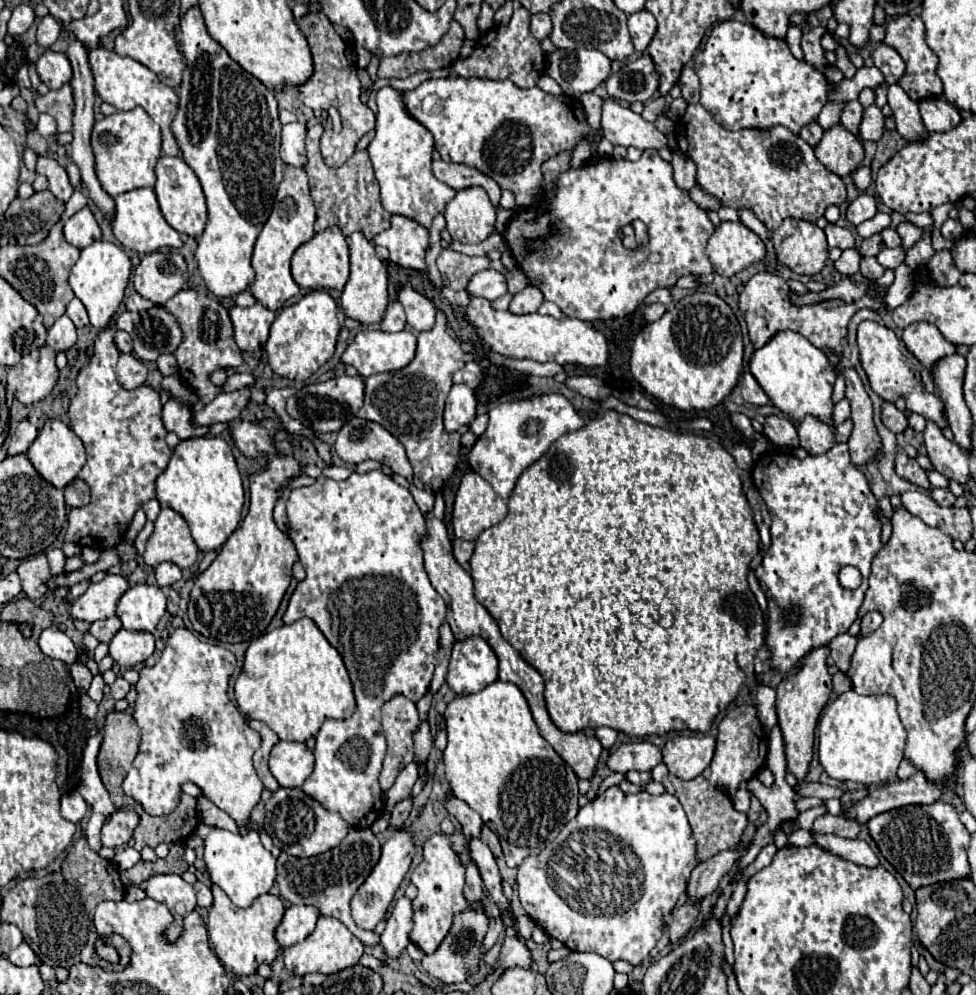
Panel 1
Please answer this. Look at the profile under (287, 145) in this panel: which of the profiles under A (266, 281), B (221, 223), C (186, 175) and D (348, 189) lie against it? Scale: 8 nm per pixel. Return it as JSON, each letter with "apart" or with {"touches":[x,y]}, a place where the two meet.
{"A":{"touches":[295,166]},"B":{"touches":[279,147]},"C":"apart","D":{"touches":[305,148]}}

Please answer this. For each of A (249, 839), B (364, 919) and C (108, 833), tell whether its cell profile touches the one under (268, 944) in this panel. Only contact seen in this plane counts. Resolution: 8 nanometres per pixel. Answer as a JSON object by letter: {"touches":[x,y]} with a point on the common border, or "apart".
{"A":{"touches":[231,900]},"B":"apart","C":"apart"}

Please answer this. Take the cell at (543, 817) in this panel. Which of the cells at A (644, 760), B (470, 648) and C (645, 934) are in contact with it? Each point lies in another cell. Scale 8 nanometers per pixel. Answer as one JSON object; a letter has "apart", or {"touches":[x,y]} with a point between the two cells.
{"A":"apart","B":{"touches":[478,690]},"C":{"touches":[552,840]}}

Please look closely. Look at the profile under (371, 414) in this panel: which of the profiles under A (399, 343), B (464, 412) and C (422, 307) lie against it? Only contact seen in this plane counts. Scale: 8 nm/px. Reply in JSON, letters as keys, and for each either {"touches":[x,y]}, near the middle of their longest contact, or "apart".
{"A":{"touches":[398,368]},"B":{"touches":[443,411]},"C":{"touches":[432,326]}}

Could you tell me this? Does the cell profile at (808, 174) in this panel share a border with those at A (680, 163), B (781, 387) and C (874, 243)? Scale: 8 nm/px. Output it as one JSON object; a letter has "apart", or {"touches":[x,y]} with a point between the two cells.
{"A":{"touches":[693,162]},"B":"apart","C":"apart"}

